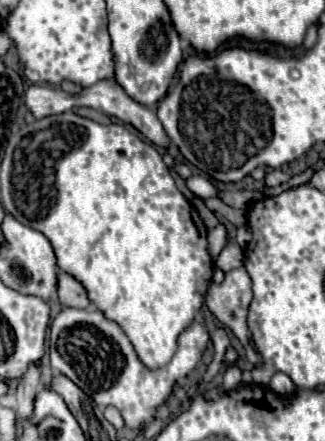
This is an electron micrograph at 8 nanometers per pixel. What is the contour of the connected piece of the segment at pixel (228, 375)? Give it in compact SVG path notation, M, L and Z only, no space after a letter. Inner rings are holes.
M230 366L224 370L224 390L234 390L240 386L240 368Z

